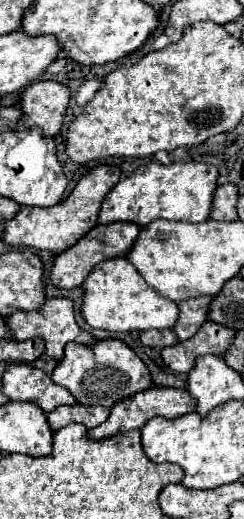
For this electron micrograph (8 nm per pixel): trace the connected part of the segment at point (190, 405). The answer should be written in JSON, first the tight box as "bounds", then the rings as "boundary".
{"bounds":[89,386,197,440],"boundary":[[[155,386],[155,388],[149,388],[149,390],[145,390],[145,392],[137,392],[135,396],[117,402],[117,404],[111,408],[111,414],[109,414],[109,418],[105,420],[105,424],[101,424],[101,426],[97,426],[97,428],[91,428],[91,430],[89,430],[89,436],[91,436],[93,440],[109,438],[109,436],[115,436],[115,434],[121,434],[121,432],[129,432],[129,430],[141,428],[147,420],[151,420],[151,418],[155,418],[155,416],[179,418],[179,416],[185,416],[185,414],[195,412],[195,408],[197,408],[197,400],[195,400],[187,390]]]}

